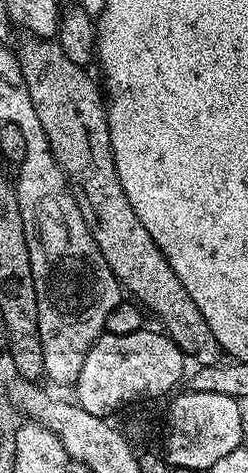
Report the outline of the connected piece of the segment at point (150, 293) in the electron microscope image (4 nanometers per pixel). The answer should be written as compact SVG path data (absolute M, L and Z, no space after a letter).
M30 40L22 51L20 49L17 51L16 57L26 81L28 96L32 96L32 108L36 108L36 117L44 127L44 136L48 136L54 159L66 174L70 191L74 194L76 204L84 216L86 227L90 229L90 234L96 240L98 250L104 256L108 268L112 268L118 285L124 288L125 293L131 299L137 300L149 313L151 310L162 321L161 329L175 342L184 355L192 356L201 364L221 363L224 351L216 340L216 336L212 336L212 328L208 328L200 308L196 308L196 300L192 300L192 296L188 296L188 288L184 288L184 284L180 284L180 276L176 276L176 272L172 272L172 268L160 252L156 240L152 240L152 236L148 236L148 228L144 228L144 224L140 224L140 216L136 216L136 212L132 212L132 204L128 204L128 196L124 196L124 188L120 184L120 176L116 172L114 163L104 94L99 83L97 81L94 83L90 79L91 71L80 64L72 64L72 60L68 60L68 56L64 56L64 52L54 40Z

